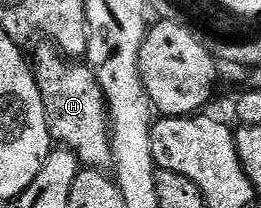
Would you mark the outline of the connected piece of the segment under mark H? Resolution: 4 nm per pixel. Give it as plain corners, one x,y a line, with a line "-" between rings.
42,43
32,53
32,68
44,99
50,136
59,146
71,149
83,166
105,170
114,160
111,145
111,117
105,94
89,64
67,59
53,43

